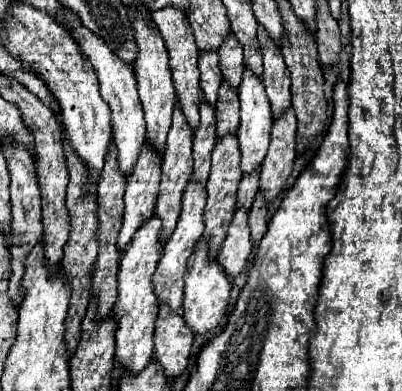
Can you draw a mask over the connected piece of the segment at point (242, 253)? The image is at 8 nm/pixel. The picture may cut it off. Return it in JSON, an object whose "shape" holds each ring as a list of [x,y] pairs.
{"shape":[[[237,208],[235,218],[229,226],[227,238],[223,242],[223,248],[219,250],[217,262],[225,268],[229,278],[239,276],[245,270],[247,256],[251,254],[251,236],[249,236],[249,210]]]}

